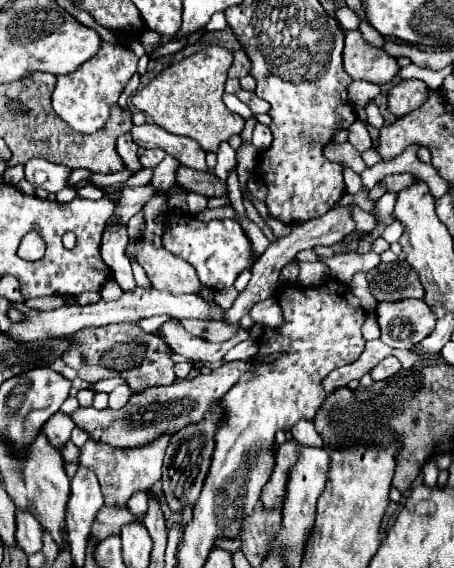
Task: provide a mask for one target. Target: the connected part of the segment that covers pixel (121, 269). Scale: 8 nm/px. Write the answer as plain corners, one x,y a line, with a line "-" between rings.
110,225
102,237
102,257
114,269
114,279
122,287
122,291
134,291
136,281
132,275
130,259
126,255
128,233
124,225

